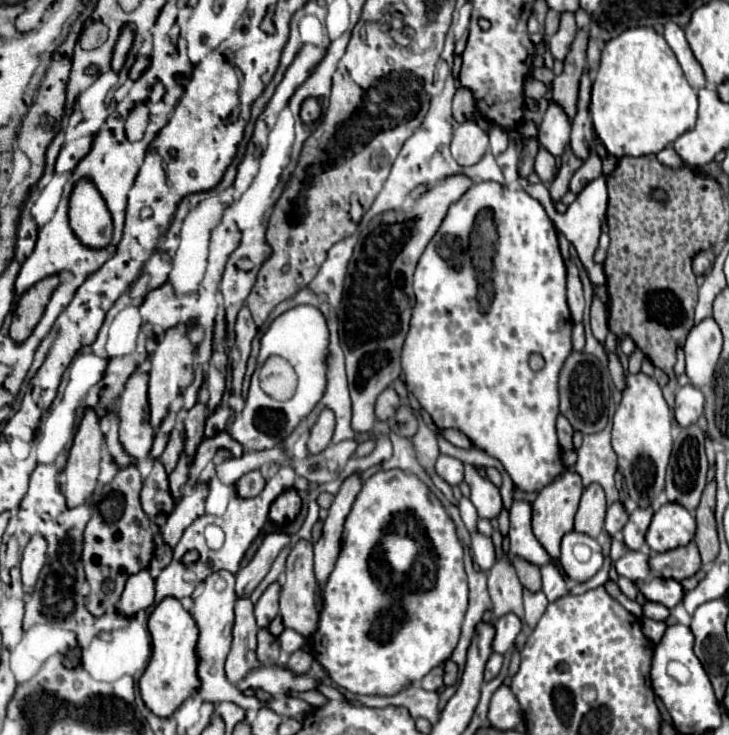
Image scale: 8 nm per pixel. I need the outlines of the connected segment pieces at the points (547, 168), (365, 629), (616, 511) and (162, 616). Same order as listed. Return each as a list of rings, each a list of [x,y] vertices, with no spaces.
[[[540,148],[540,150],[538,150],[536,164],[534,164],[534,172],[538,174],[540,182],[544,182],[544,184],[546,184],[546,182],[552,182],[552,180],[554,180],[554,176],[556,176],[556,172],[558,172],[554,156],[552,156],[550,152],[546,152],[544,148]]]
[[[400,468],[394,470],[380,470],[374,476],[370,476],[364,484],[362,490],[358,492],[352,510],[346,518],[344,524],[344,532],[342,532],[342,548],[340,548],[340,556],[338,562],[328,578],[328,584],[324,588],[324,606],[320,612],[320,622],[318,622],[318,630],[308,638],[312,656],[328,670],[330,678],[350,690],[352,694],[378,694],[378,696],[392,696],[396,692],[400,692],[404,686],[412,684],[412,682],[420,682],[432,668],[436,668],[438,664],[446,662],[452,654],[452,650],[458,644],[460,638],[460,626],[468,608],[468,582],[466,582],[466,572],[464,572],[464,548],[462,542],[458,540],[456,534],[456,526],[452,522],[452,518],[446,514],[442,502],[436,498],[436,494],[414,474],[406,474]]]
[[[614,502],[608,510],[606,510],[606,532],[610,534],[610,536],[614,536],[614,534],[618,534],[622,528],[624,528],[624,524],[626,524],[626,520],[628,520],[628,510],[626,510],[626,506],[622,504],[622,502]]]
[[[164,598],[148,620],[150,636],[152,636],[152,658],[148,662],[146,672],[142,674],[138,688],[144,704],[162,718],[172,716],[172,712],[190,696],[198,692],[200,680],[196,676],[198,658],[194,654],[194,646],[198,640],[198,628],[190,616],[176,598]]]

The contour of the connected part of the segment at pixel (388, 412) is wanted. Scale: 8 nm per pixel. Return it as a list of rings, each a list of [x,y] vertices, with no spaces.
[[[392,386],[386,388],[376,400],[376,418],[378,420],[388,420],[390,416],[394,416],[398,406],[400,406],[400,398],[398,398],[396,390]]]

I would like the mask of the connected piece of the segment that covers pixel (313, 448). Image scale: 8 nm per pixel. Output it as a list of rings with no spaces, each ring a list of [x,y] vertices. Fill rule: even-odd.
[[[322,410],[308,438],[308,454],[320,454],[332,440],[334,434],[334,414],[332,410]]]

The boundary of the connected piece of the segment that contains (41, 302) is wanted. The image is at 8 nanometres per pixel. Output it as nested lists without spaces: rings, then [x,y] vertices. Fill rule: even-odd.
[[[48,276],[46,280],[40,280],[34,288],[30,288],[20,298],[18,308],[14,310],[12,326],[10,326],[10,338],[14,342],[24,342],[32,334],[32,330],[40,322],[44,308],[58,284],[60,284],[58,276]]]

